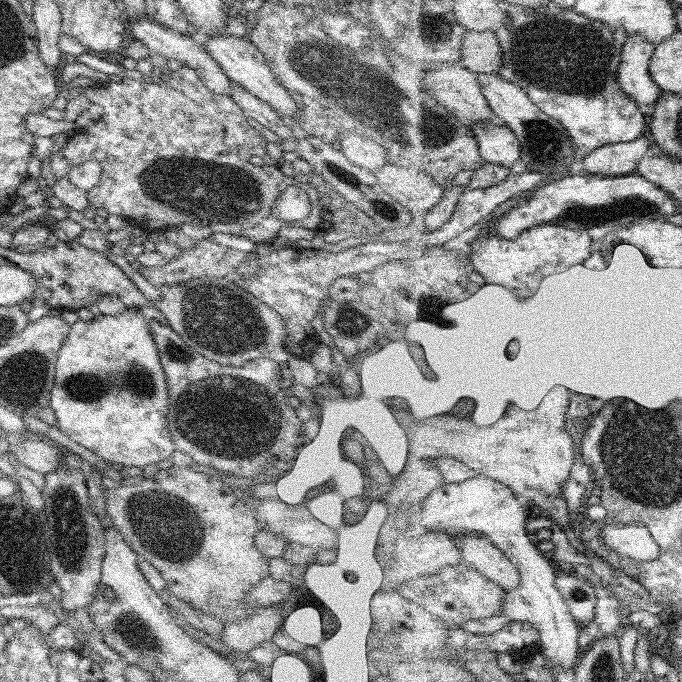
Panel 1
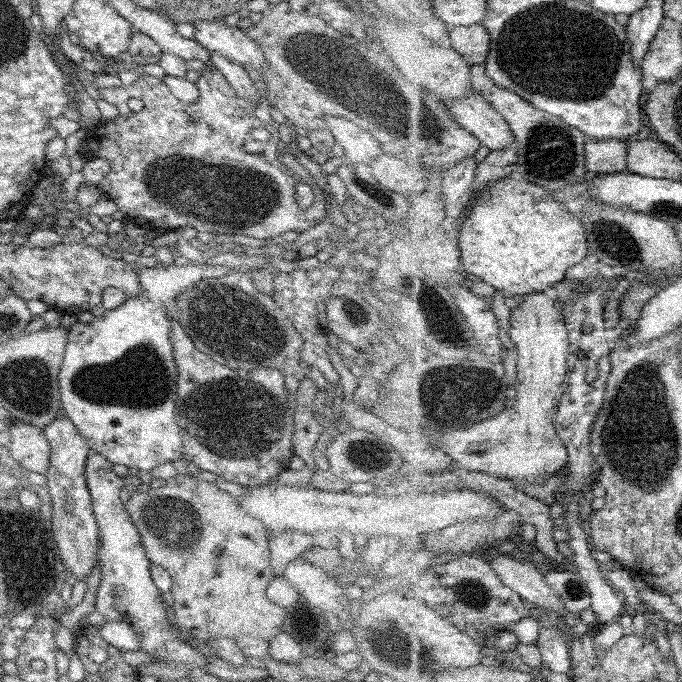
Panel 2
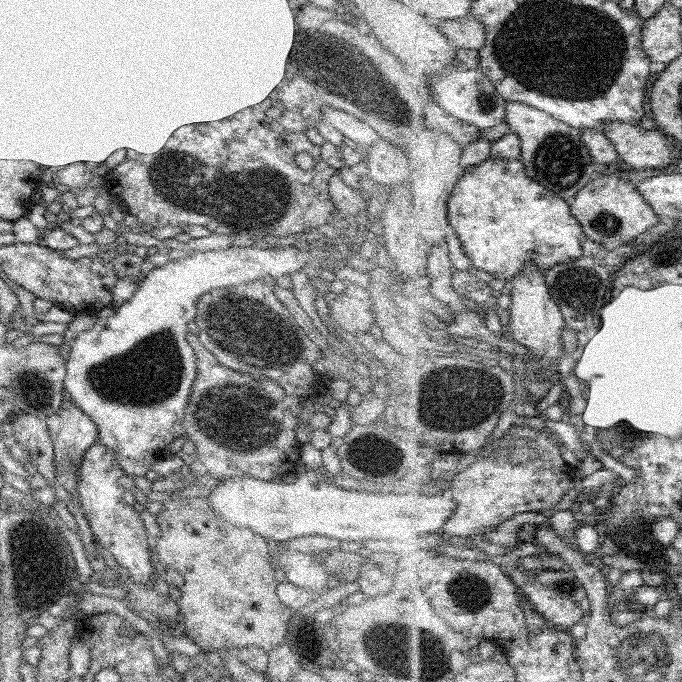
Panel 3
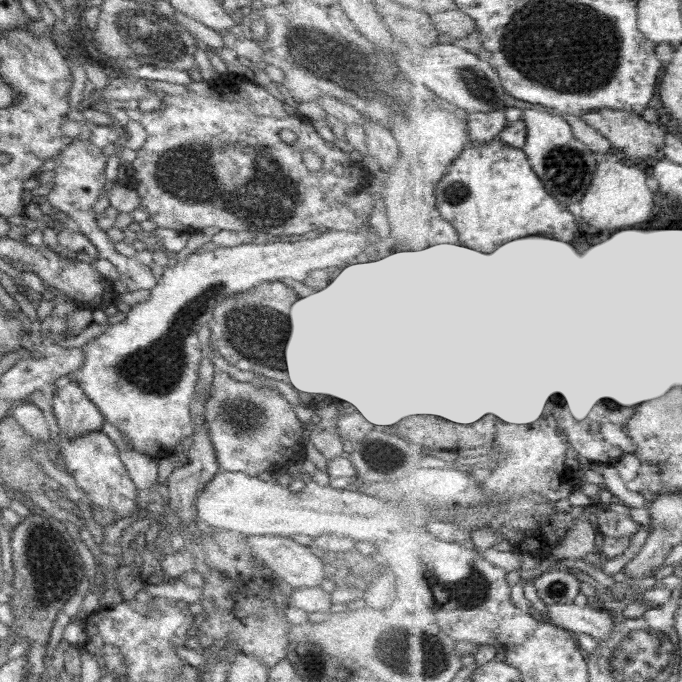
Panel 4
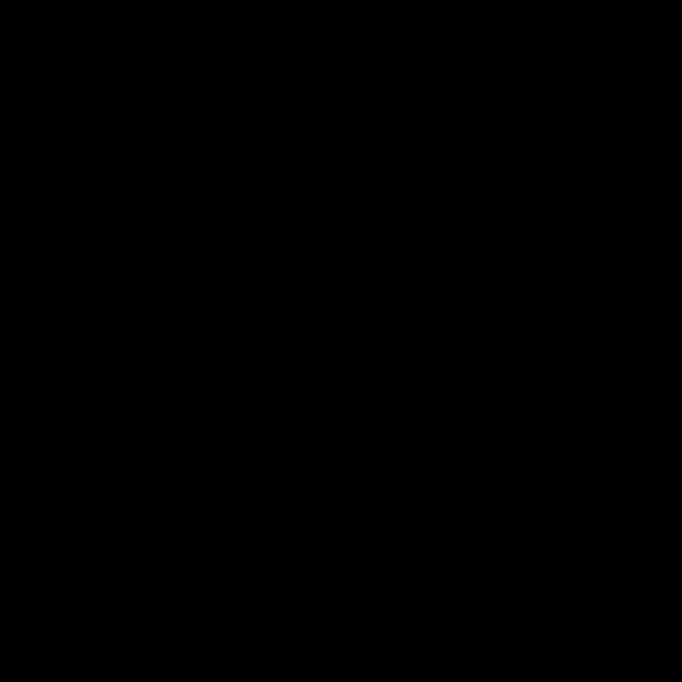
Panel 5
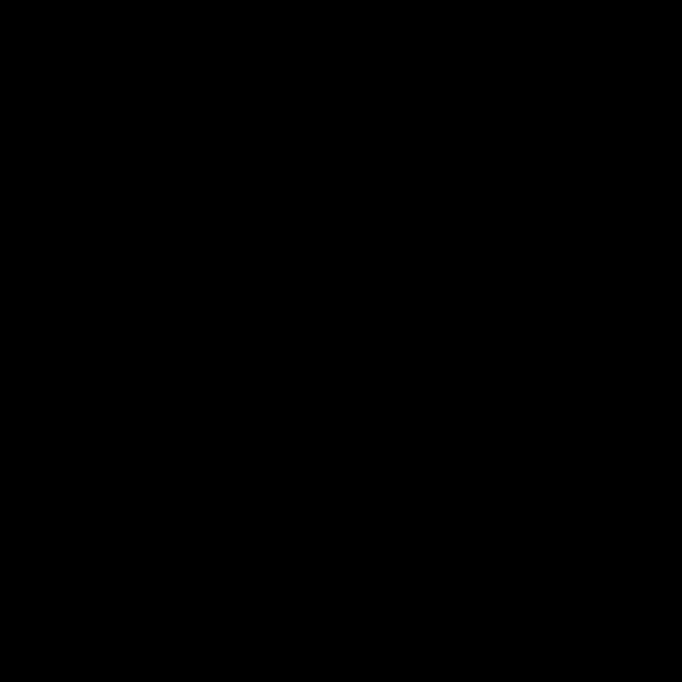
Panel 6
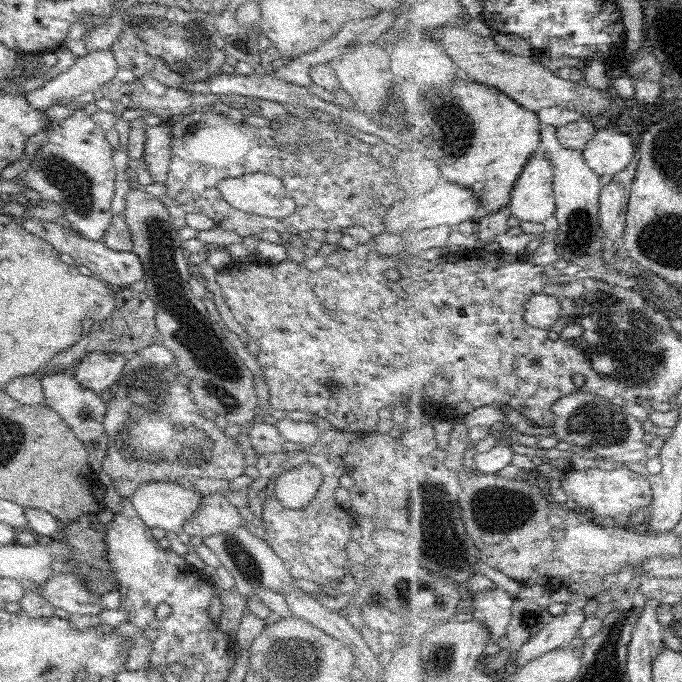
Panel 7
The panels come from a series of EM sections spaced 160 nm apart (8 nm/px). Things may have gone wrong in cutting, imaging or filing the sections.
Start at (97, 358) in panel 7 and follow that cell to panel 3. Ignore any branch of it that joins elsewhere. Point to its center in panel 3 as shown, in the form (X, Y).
(71, 433)

